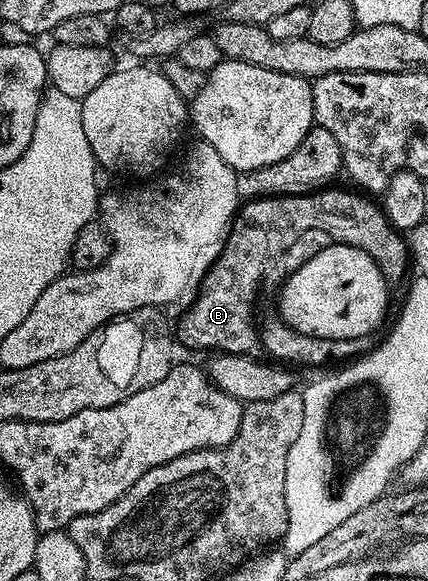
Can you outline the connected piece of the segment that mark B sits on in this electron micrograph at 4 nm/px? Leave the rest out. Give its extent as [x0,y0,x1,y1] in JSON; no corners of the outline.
[178,189,409,356]

